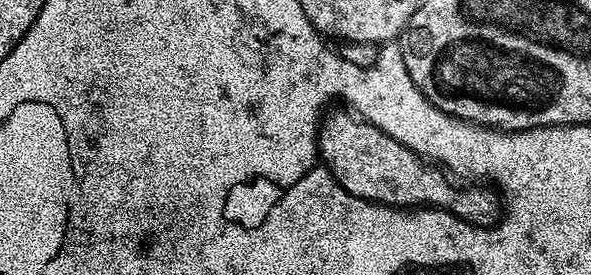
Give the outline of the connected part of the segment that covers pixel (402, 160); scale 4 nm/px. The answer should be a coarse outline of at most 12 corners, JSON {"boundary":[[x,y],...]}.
{"boundary":[[320,121],[322,163],[358,198],[490,227],[494,189],[458,190],[374,121]]}

